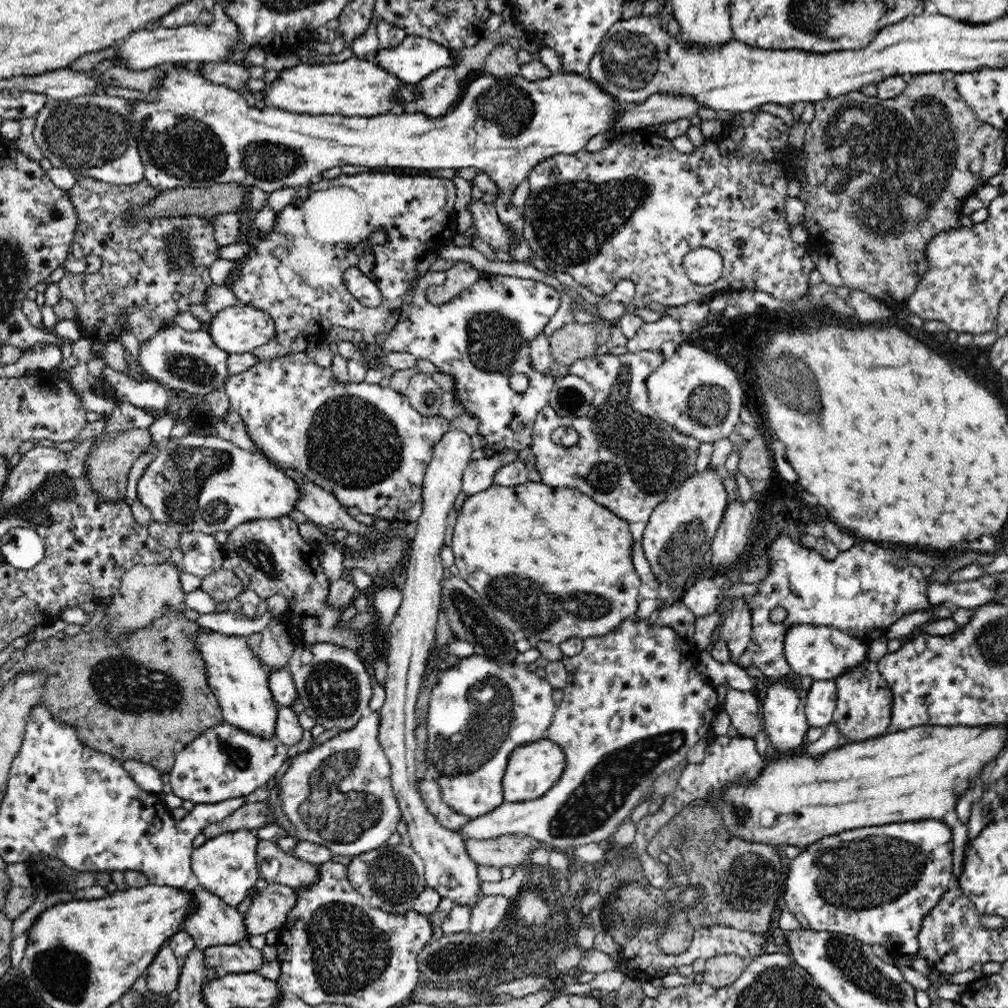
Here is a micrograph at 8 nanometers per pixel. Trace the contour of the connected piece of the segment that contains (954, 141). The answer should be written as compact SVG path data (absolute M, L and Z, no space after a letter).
M950 71L927 73L926 75L912 75L908 77L907 86L894 98L882 100L880 97L869 97L860 91L848 92L842 96L824 99L813 103L815 117L808 124L802 147L806 155L804 164L804 182L800 182L800 192L797 198L805 204L805 214L802 223L806 226L809 239L808 247L815 249L820 254L832 255L837 262L837 267L845 287L860 292L866 292L871 298L878 299L895 311L914 296L918 281L922 280L927 266L924 249L929 240L943 230L961 227L958 216L964 210L964 203L974 188L988 184L987 180L998 174L1005 166L1006 135L995 130L988 123L980 120L974 111L965 103L961 93L957 91L955 75Z

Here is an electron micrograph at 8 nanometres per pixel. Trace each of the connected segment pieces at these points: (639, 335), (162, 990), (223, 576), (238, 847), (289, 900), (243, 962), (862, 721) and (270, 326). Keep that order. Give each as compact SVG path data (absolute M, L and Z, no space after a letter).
M670 316L658 322L645 323L632 339L628 339L628 353L659 351L664 342L678 342L684 335L681 323Z
M166 942L145 972L148 990L155 996L158 994L164 996L176 990L180 971L181 964Z
M230 567L218 569L201 579L201 589L206 591L216 604L236 598L244 588L243 582Z
M239 829L237 832L223 833L208 839L193 850L193 874L206 891L218 896L228 906L238 908L248 896L252 896L260 877L257 863L258 842L255 832L248 829Z
M270 883L260 893L254 893L250 908L243 915L247 938L279 930L286 914L296 906L296 890L290 886Z
M247 943L210 946L203 953L205 966L218 970L219 976L227 973L254 973L264 964L261 950Z
M870 662L866 666L853 668L836 679L835 685L837 705L831 726L837 728L840 736L848 736L850 742L847 745L889 734L888 730L892 724L893 694L885 677L879 673L877 663Z
M241 304L216 312L205 327L218 348L228 354L254 353L272 343L278 332L270 314Z

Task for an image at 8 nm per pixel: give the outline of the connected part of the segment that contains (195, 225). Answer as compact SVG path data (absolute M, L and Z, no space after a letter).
M88 176L80 177L69 190L74 208L78 211L80 228L76 232L73 244L73 256L81 258L96 254L102 259L101 269L91 274L65 272L58 282L61 297L66 298L75 307L74 322L80 332L84 332L91 341L110 342L121 338L118 318L123 316L124 327L132 331L139 342L148 343L154 339L162 328L170 327L170 316L186 312L190 304L202 304L206 300L206 288L212 286L208 276L210 264L218 258L218 243L214 240L214 227L202 216L174 216L174 218L144 218L135 220L129 212L146 203L151 203L159 194L148 180L138 184L114 185Z

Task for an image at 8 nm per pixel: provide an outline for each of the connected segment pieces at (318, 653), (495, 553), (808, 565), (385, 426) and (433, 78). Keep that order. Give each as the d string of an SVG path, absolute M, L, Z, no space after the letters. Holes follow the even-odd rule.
M332 643L296 646L287 666L297 688L297 701L325 730L352 728L361 716L371 712L369 702L372 698L373 675L352 649Z
M533 481L513 487L493 484L463 502L451 549L459 576L487 601L498 622L512 633L520 630L530 640L559 645L572 637L608 635L634 618L640 578L632 566L634 540L628 523L576 488L554 488Z
M779 533L765 550L756 554L757 567L769 567L769 575L758 583L756 594L746 595L745 599L751 608L751 639L742 656L738 658L738 665L744 670L754 664L765 676L781 679L790 674L792 669L785 656L786 634L792 626L809 625L814 627L834 627L861 642L871 642L874 638L880 638L886 628L897 622L898 618L912 614L916 610L930 608L928 602L927 573L914 567L902 554L894 552L894 549L874 544L871 541L852 546L845 551L840 551L834 560L823 558L815 548L803 547L794 542L792 538ZM774 608L784 608L787 612L786 619L780 623L774 623L770 619L770 612Z
M292 352L282 358L258 363L240 374L232 374L223 389L231 397L231 409L243 419L243 423L247 427L247 434L254 441L256 448L278 468L298 471L298 474L302 474L303 478L332 493L342 506L356 506L362 514L370 514L376 519L408 523L417 521L420 514L422 514L422 484L425 472L432 458L433 448L440 442L441 436L448 433L451 428L451 424L446 418L441 415L422 416L410 404L409 398L405 394L396 392L393 388L382 387L379 384L368 384L364 381L359 383L339 382L332 374L331 369L318 366L305 352Z
M438 67L435 71L414 85L416 100L410 102L410 112L440 118L458 101L459 90L464 85L460 84L461 80L456 75L455 68Z

